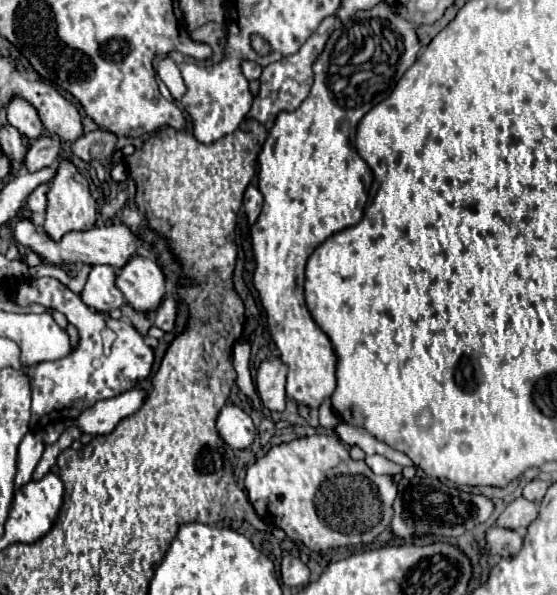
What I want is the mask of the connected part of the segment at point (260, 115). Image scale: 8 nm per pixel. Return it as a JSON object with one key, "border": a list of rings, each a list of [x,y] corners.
{"border":[[[334,16],[326,18],[314,30],[314,34],[304,42],[304,46],[296,54],[292,54],[288,58],[282,58],[282,60],[278,60],[278,62],[274,62],[274,64],[270,64],[270,66],[264,68],[264,72],[260,76],[260,94],[254,98],[248,116],[256,118],[260,124],[274,124],[274,120],[276,120],[276,116],[280,112],[292,112],[292,110],[296,110],[302,104],[302,100],[308,96],[308,92],[310,92],[310,88],[314,84],[312,64],[320,56],[326,40],[330,36],[330,32],[334,30],[334,22],[336,22]]]}

